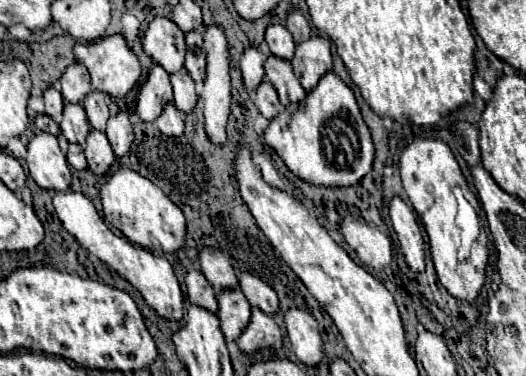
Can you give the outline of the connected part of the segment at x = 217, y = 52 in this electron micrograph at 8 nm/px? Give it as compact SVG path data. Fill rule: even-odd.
M210 25L204 33L208 55L204 79L204 127L212 143L220 145L226 139L226 119L230 113L230 75L228 75L228 47L220 27Z

